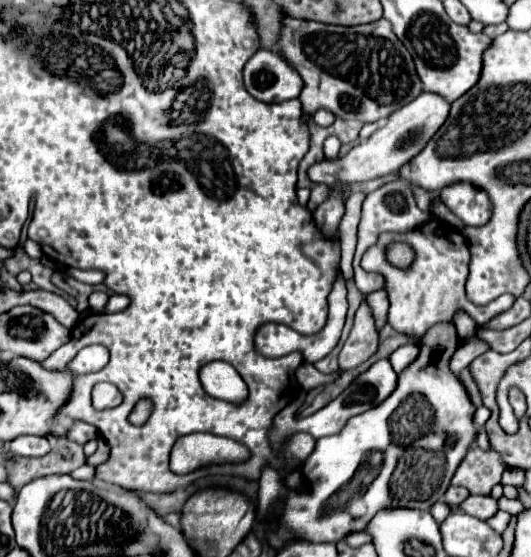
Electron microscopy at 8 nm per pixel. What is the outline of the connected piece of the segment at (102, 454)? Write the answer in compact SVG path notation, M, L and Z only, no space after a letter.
M100 438L100 444L98 444L98 450L92 454L92 456L88 456L88 466L100 466L100 464L104 464L106 460L108 460L108 452L110 452L110 446L106 446L106 442L104 442L104 438Z

